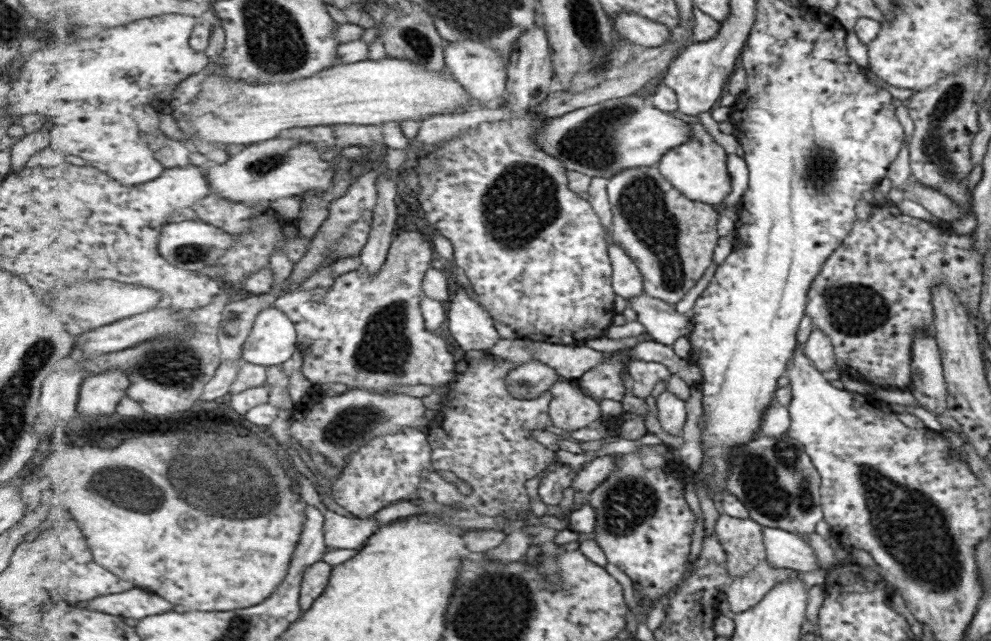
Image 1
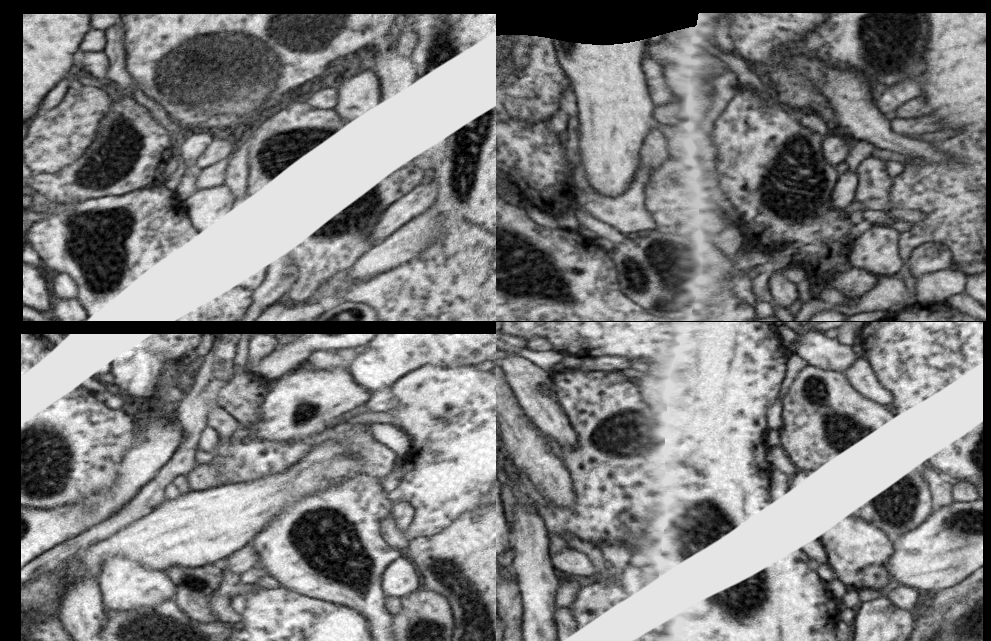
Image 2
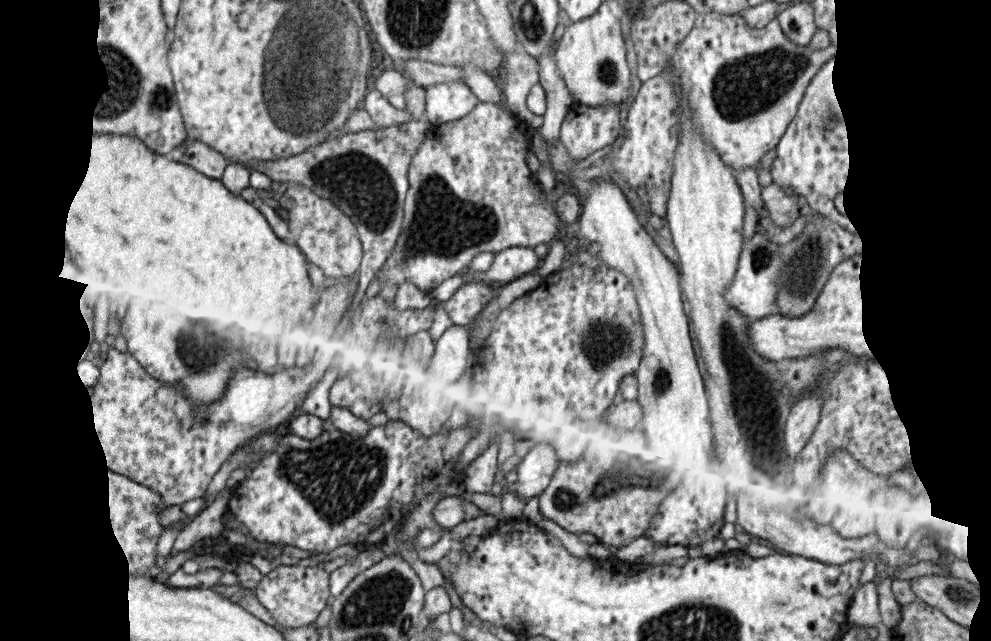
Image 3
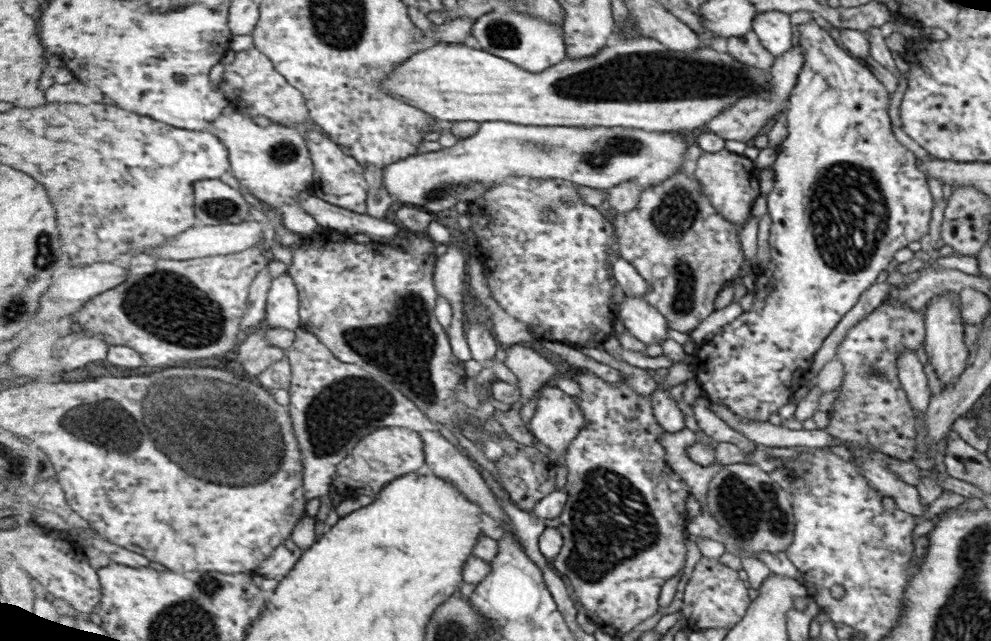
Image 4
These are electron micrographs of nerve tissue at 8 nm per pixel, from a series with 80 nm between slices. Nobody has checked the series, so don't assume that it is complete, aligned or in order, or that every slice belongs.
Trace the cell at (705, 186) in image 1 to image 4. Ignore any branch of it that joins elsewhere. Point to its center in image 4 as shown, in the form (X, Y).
(731, 181)

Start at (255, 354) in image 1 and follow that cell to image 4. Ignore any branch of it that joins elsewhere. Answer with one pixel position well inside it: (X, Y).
(284, 308)

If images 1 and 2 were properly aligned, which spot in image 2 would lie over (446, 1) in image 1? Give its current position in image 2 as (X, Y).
(181, 629)

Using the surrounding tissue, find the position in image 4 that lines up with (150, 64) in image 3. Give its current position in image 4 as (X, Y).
(171, 587)

